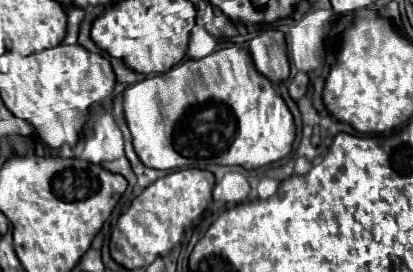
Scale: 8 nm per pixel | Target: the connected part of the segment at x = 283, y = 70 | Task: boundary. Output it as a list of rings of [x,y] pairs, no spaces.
[[[266,30],[248,42],[256,68],[272,82],[282,82],[290,74],[286,40],[280,30]]]

